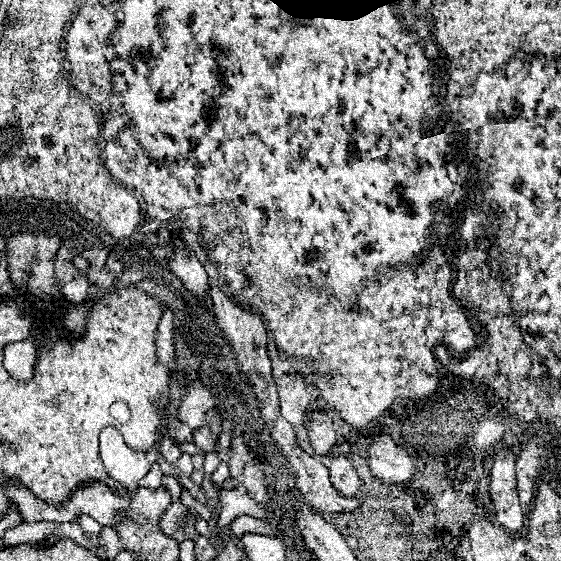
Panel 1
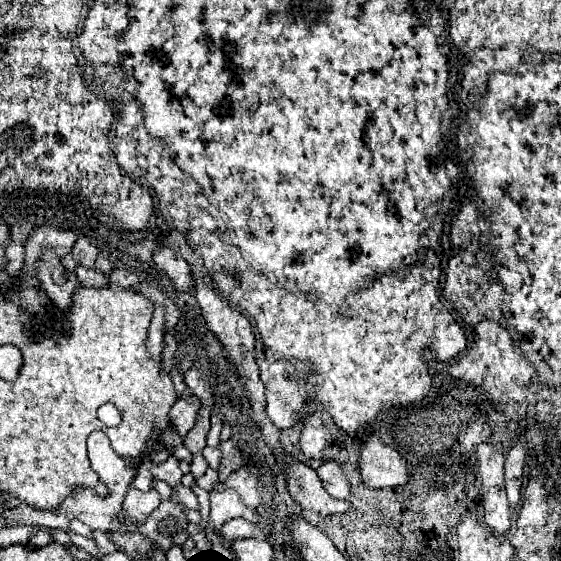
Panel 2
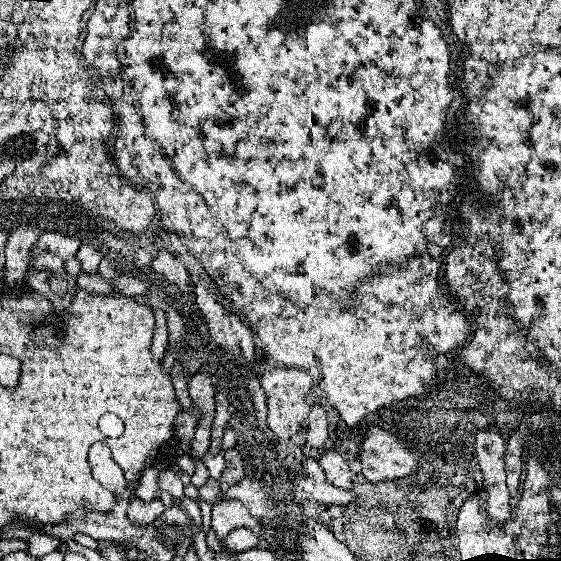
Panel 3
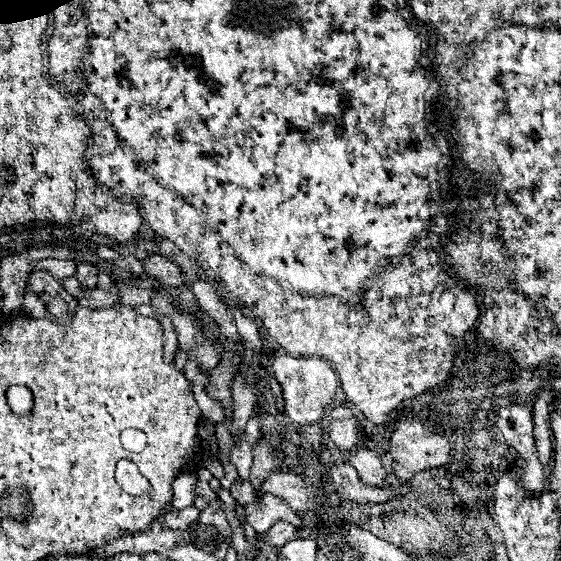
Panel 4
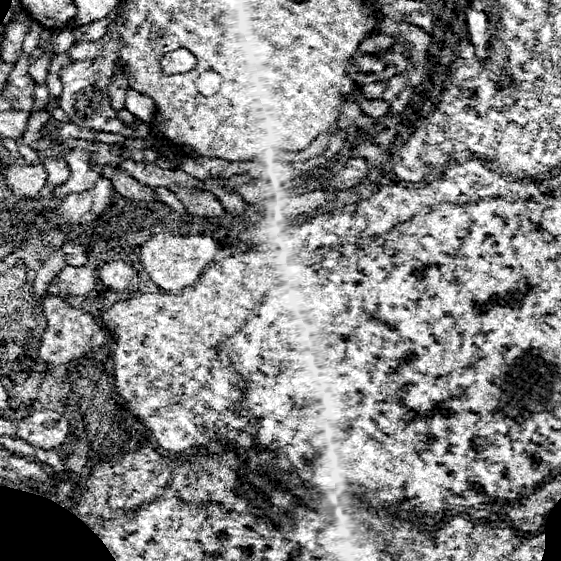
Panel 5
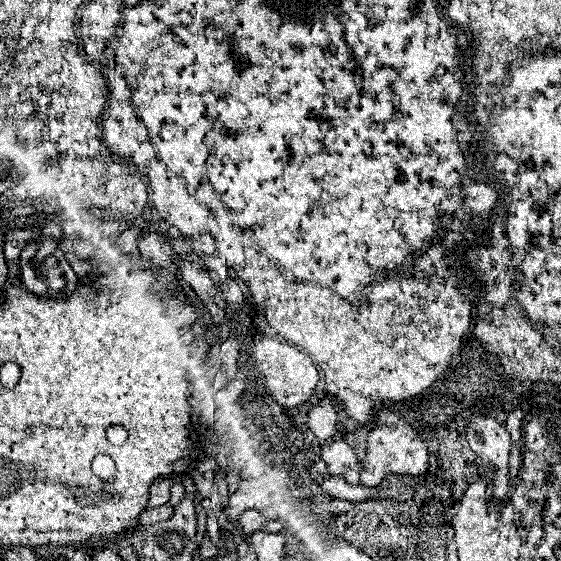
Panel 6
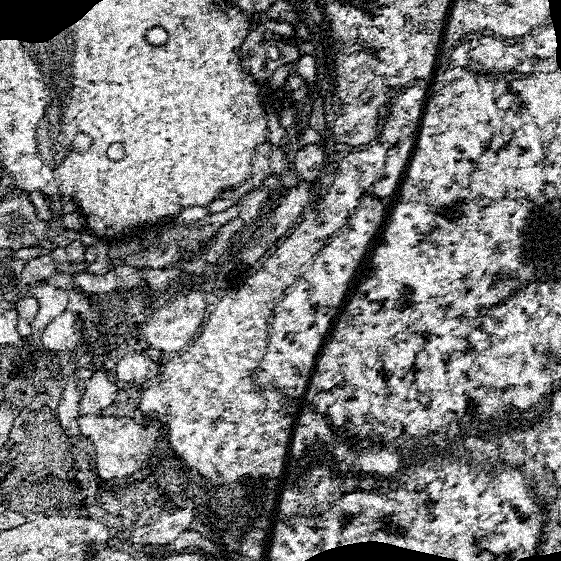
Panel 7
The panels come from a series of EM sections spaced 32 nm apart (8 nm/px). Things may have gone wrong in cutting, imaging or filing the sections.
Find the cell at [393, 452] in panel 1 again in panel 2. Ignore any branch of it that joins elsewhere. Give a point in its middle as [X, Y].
[380, 466]

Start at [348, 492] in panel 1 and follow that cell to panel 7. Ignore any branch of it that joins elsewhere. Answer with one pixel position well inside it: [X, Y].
[99, 391]

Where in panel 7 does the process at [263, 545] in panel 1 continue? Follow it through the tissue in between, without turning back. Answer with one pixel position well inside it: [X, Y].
[2, 332]

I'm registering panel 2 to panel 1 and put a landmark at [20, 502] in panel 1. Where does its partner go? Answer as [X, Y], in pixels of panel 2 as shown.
[7, 505]

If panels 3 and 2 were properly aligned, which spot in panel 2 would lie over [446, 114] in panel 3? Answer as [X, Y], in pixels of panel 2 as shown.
[447, 124]

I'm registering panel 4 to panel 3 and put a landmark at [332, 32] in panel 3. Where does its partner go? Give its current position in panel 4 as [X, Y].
[296, 37]

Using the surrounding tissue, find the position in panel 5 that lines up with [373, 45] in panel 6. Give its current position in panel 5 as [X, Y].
[454, 436]

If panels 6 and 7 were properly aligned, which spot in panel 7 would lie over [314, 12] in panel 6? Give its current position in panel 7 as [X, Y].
[535, 260]

